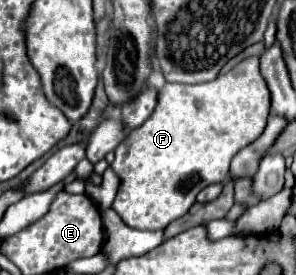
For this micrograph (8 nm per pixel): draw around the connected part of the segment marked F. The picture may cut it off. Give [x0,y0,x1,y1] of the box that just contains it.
[112,56,270,230]

